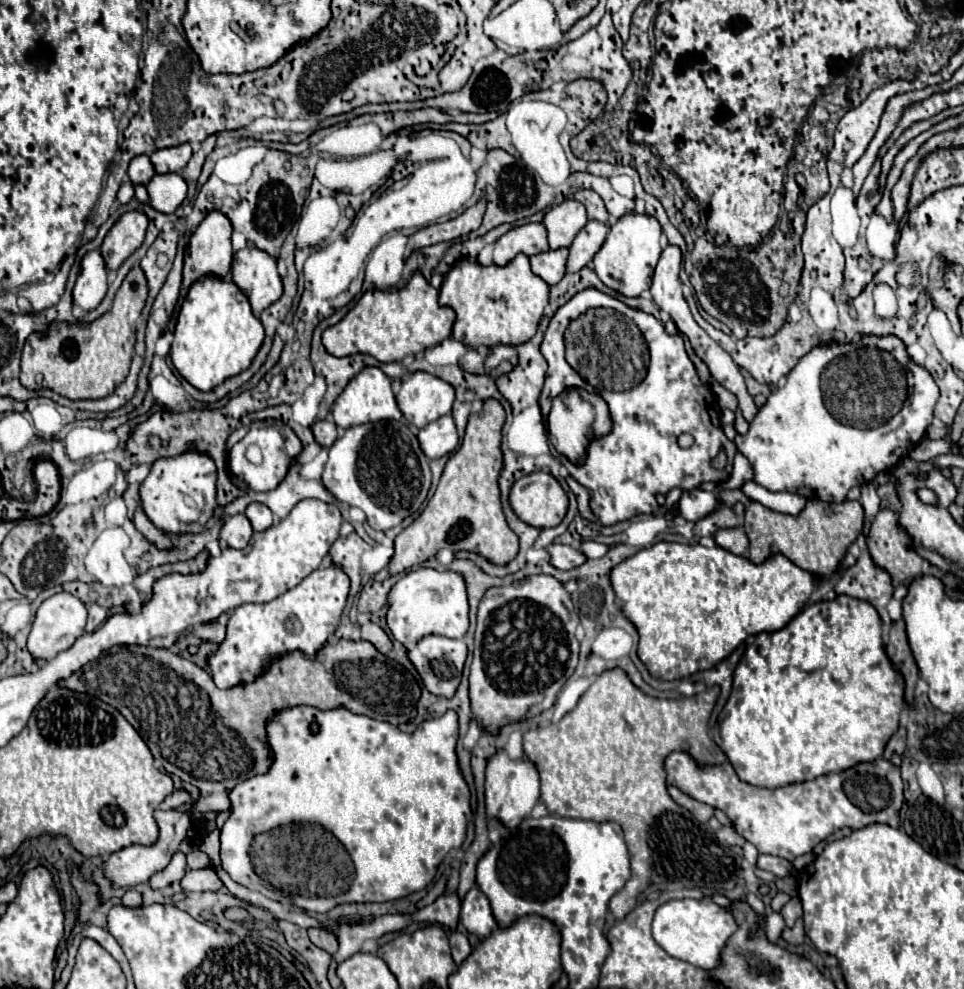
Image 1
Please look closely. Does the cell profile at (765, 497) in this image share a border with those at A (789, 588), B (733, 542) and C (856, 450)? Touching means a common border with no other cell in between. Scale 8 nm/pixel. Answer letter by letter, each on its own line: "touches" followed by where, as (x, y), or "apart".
A: apart
B: apart
C: touches (778, 491)

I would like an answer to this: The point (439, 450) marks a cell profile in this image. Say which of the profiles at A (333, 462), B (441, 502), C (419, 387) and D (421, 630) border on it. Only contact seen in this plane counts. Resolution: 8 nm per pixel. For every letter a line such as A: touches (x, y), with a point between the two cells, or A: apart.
A: touches (421, 448)
B: touches (455, 450)
C: touches (434, 419)
D: apart

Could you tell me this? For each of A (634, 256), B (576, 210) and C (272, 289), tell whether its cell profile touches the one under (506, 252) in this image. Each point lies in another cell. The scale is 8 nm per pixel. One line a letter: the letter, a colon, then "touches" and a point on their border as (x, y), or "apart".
A: apart
B: touches (546, 234)
C: apart

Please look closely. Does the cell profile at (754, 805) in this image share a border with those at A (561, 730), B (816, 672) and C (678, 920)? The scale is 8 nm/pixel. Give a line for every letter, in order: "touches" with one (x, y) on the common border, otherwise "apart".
A: touches (691, 757)
B: touches (797, 782)
C: apart

